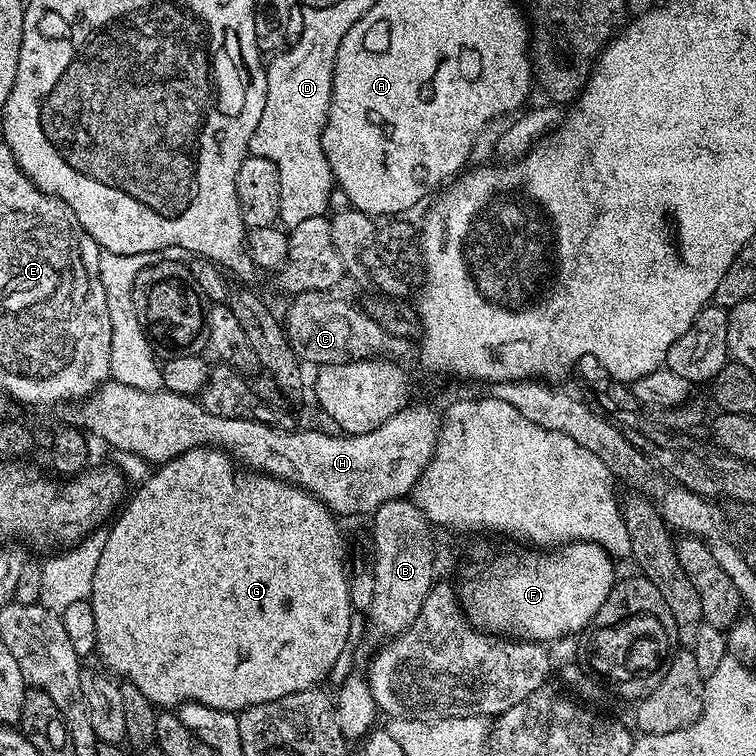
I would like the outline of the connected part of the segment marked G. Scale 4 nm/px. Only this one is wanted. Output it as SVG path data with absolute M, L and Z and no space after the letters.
M211 446L191 448L178 458L167 460L151 474L148 474L137 488L140 489L133 496L131 493L127 497L126 503L119 509L115 519L111 521L111 524L113 523L112 528L107 529L106 544L102 549L98 568L94 573L90 599L94 610L94 630L96 631L95 655L100 656L101 662L105 664L103 667L109 673L119 677L121 681L138 686L138 690L142 690L142 694L146 694L146 698L150 698L150 702L160 710L172 710L186 703L187 700L197 700L202 702L204 706L214 706L214 710L226 710L227 712L239 714L250 706L258 706L262 702L274 702L274 698L286 698L286 694L294 694L307 688L317 687L321 683L319 680L339 662L340 655L343 654L344 647L348 644L348 635L352 632L352 592L348 589L348 576L344 573L344 536L340 533L341 521L320 499L310 495L306 489L300 488L297 484L288 484L285 480L280 480L276 476L266 476L262 472L253 472L251 468L237 463L229 453Z

